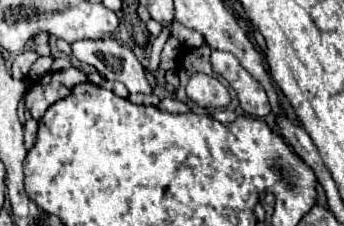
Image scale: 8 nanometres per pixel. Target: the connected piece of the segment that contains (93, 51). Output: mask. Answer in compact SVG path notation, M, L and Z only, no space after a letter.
M82 39L72 43L72 55L78 61L84 61L98 69L108 81L120 81L128 87L130 93L152 93L152 87L146 79L146 71L132 53L116 39Z

